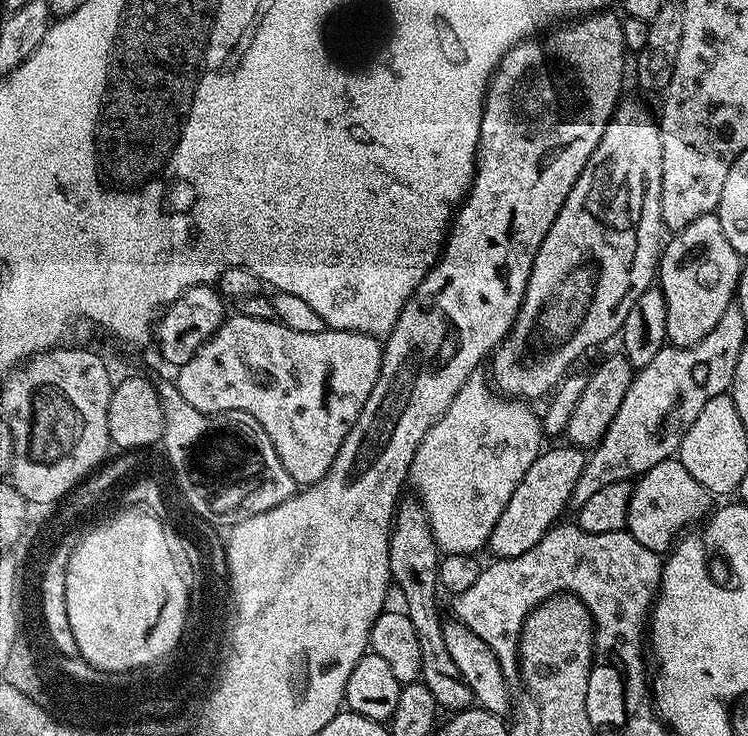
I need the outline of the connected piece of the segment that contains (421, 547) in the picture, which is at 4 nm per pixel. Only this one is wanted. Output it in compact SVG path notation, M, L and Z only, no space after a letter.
M401 499L394 517L392 537L388 540L388 557L392 584L400 587L400 592L404 595L403 607L414 626L414 634L418 634L418 646L422 654L422 683L428 687L430 694L434 694L437 705L441 709L449 708L449 713L455 714L473 707L470 686L466 686L466 682L458 674L458 665L450 659L450 654L446 651L444 625L442 616L439 616L440 608L436 605L442 553L434 542L428 515L419 500Z

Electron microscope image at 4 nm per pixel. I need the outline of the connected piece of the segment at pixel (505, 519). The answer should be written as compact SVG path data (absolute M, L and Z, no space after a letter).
M575 446L564 448L545 447L540 456L522 474L522 482L514 486L514 494L510 494L510 502L506 502L506 510L502 510L498 522L494 522L494 530L486 545L493 557L501 560L518 558L518 554L526 554L530 546L538 546L538 542L550 531L553 524L572 502L574 486L578 486L578 478L582 478L582 470L586 459L585 453Z

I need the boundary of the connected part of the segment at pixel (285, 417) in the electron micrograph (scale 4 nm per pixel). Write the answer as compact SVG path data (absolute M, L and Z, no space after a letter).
M232 314L220 325L220 329L200 347L198 354L194 354L194 358L190 358L190 362L179 365L177 372L180 373L174 377L174 383L182 394L182 398L186 398L186 402L190 402L190 406L194 406L194 410L202 410L209 414L242 410L246 414L258 418L258 422L266 430L266 434L270 434L270 442L274 442L274 450L278 450L278 458L282 458L282 466L286 466L290 478L294 478L297 485L307 486L317 484L330 470L346 434L350 434L362 406L366 406L366 398L370 398L370 390L374 390L374 382L378 382L381 355L381 341L377 337L367 336L365 332L325 330L318 334L302 334L298 330L290 330L277 319L263 320L262 318Z

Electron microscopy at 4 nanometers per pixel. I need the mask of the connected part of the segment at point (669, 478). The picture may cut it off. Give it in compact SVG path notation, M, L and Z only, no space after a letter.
M677 457L664 459L650 470L637 475L632 484L626 530L634 542L642 542L646 550L664 554L676 543L681 533L691 529L688 527L695 520L703 521L709 515L712 503L714 504L712 493L707 492L702 482L691 477Z

